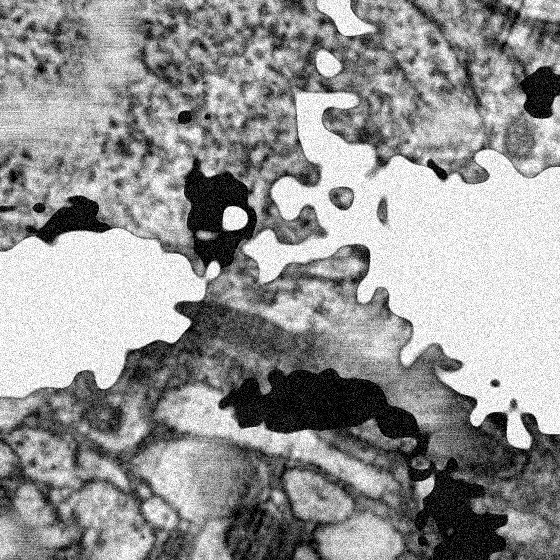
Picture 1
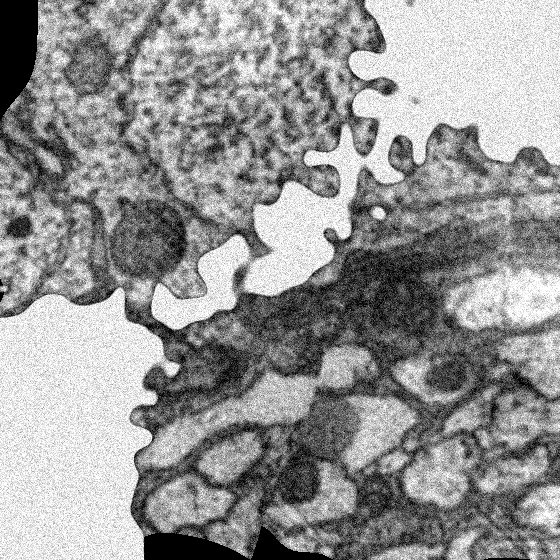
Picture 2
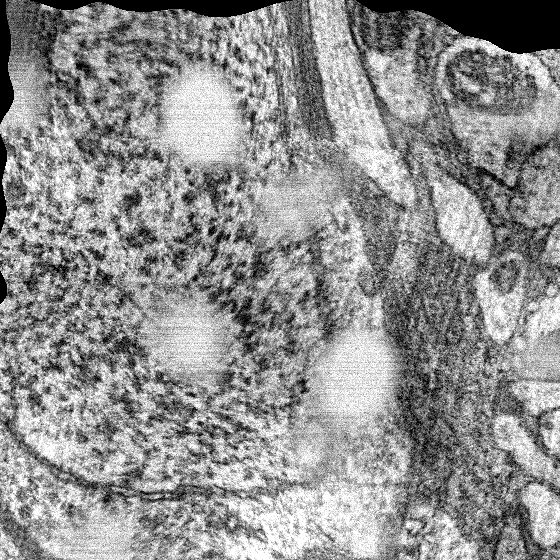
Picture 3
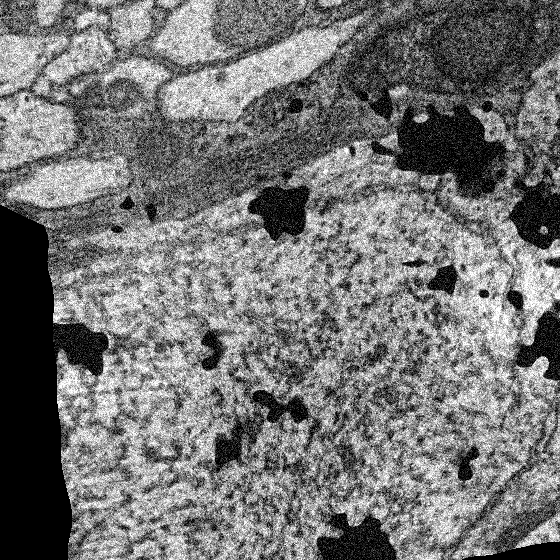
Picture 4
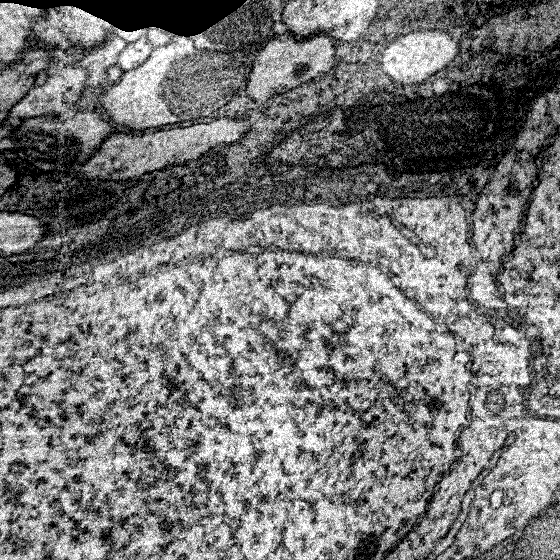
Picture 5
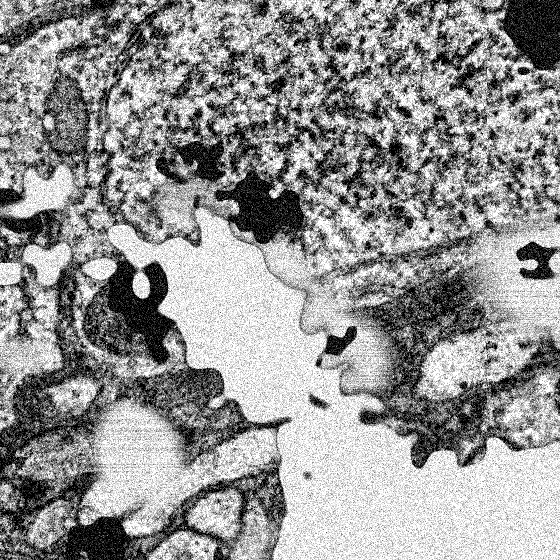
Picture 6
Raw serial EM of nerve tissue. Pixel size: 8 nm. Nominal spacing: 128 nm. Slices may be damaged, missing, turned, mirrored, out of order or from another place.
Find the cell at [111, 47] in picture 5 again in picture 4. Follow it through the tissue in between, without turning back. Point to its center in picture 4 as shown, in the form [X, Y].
[129, 24]

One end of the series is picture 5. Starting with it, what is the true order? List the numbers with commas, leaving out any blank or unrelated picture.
5, 4, 1, 2, 6, 3

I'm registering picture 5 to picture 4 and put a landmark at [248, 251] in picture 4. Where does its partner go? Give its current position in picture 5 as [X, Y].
[209, 290]

